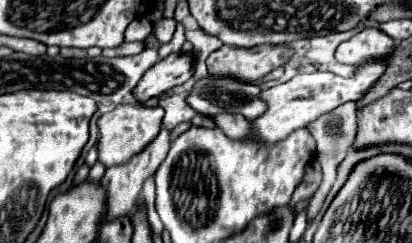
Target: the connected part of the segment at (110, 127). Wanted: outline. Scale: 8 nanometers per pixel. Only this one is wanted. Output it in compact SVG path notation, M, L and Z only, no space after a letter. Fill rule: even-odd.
M118 105L114 111L102 115L98 119L98 131L100 131L100 139L96 143L98 161L104 167L128 163L130 157L144 151L146 145L156 139L156 135L160 133L160 127L162 127L162 115L164 115L164 111L160 107L146 107L146 105L134 105L134 107Z

